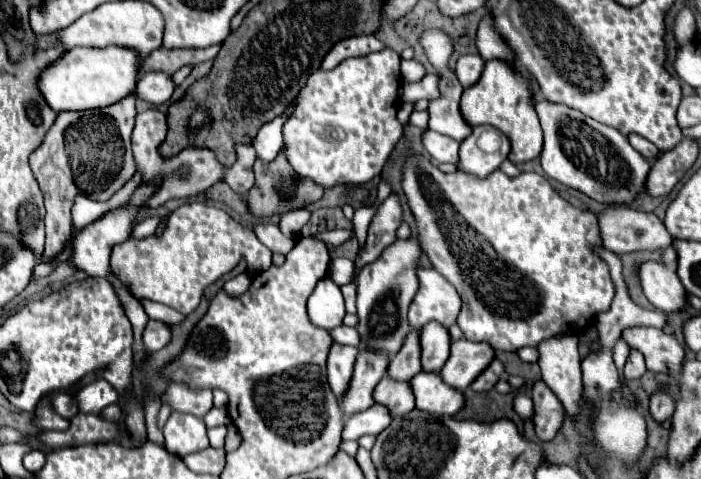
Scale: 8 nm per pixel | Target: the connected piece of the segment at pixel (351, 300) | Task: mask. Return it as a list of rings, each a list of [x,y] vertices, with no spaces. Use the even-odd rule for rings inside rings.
[[[350,281],[348,285],[342,285],[340,289],[346,301],[346,313],[356,313],[356,283]]]

